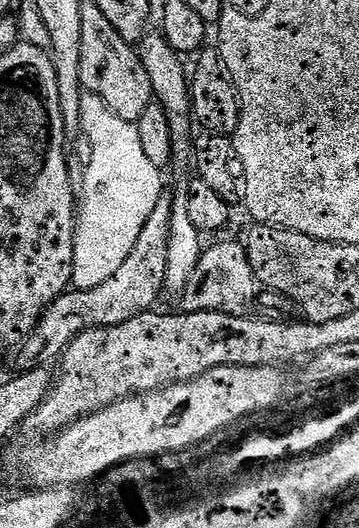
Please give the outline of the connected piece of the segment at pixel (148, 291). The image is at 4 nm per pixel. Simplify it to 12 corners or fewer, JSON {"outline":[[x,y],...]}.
{"outline":[[172,198],[117,273],[56,298],[26,338],[56,355],[85,329],[126,323],[164,293]]}

